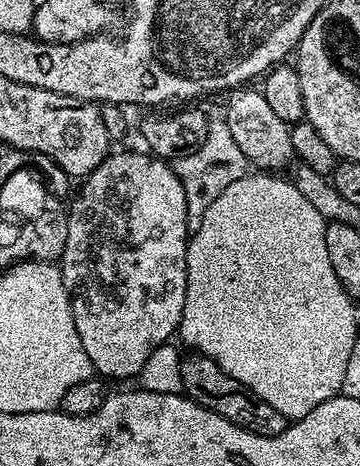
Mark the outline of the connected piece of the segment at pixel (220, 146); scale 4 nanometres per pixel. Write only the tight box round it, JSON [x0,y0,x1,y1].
[175,121,250,229]

